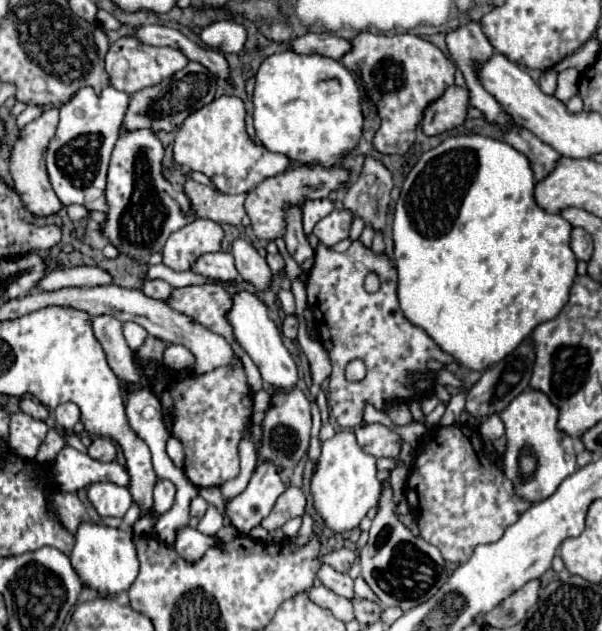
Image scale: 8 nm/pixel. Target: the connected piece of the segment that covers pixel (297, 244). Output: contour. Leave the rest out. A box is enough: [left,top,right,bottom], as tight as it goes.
[285,208,313,264]

